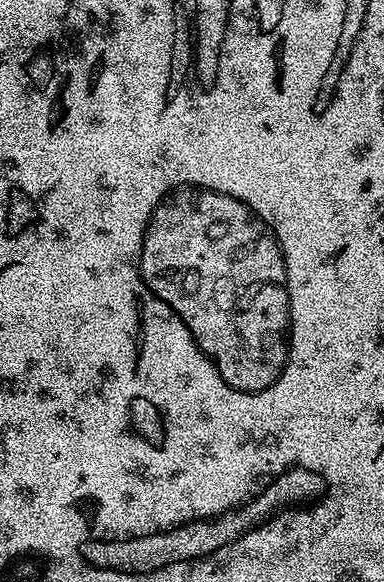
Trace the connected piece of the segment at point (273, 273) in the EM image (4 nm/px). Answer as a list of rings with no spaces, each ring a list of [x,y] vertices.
[[[201,192],[201,196],[173,196],[157,216],[153,216],[153,228],[149,228],[149,244],[145,244],[145,276],[149,280],[157,280],[153,288],[157,288],[157,296],[167,304],[173,304],[189,324],[193,324],[191,334],[205,355],[212,360],[219,370],[223,382],[240,392],[262,392],[279,379],[285,368],[287,359],[287,337],[289,334],[289,288],[285,284],[285,258],[281,255],[281,246],[273,232],[265,232],[267,225],[261,220],[253,220],[241,204],[233,204],[233,200],[225,200],[225,196],[209,196],[209,192]]]

